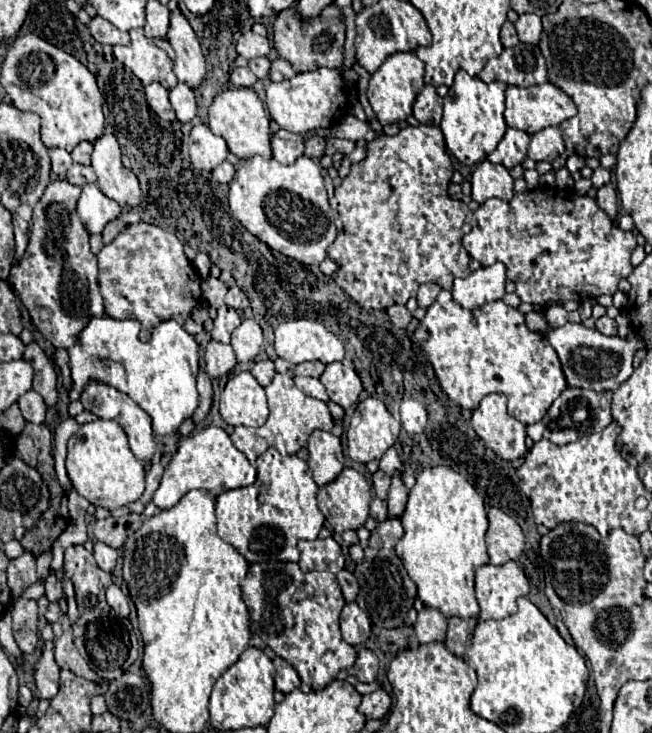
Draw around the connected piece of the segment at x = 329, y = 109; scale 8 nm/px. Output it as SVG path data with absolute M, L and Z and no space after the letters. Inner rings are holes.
M318 68L314 72L296 74L294 78L278 84L272 82L266 88L266 106L272 120L294 134L306 134L316 128L332 128L332 124L336 124L344 116L346 106L342 74L340 70Z

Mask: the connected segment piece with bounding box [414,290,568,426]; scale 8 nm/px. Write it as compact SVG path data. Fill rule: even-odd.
M442 290L420 320L414 340L426 352L448 398L470 412L478 408L478 402L482 402L486 394L496 392L508 398L508 414L524 426L530 426L540 422L550 402L568 388L558 354L554 354L546 334L532 332L524 322L524 314L518 312L518 308L506 306L502 300L466 310L454 302L450 290Z

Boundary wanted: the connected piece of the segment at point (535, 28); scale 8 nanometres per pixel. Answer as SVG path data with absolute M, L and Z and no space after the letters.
M522 14L516 20L514 26L518 30L520 42L524 42L524 44L538 44L540 34L542 34L542 22L540 22L540 18L536 14Z

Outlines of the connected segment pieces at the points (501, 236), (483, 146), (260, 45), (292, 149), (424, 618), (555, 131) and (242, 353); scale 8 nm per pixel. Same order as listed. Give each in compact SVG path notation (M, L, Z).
M536 188L522 194L516 192L510 202L502 202L498 198L486 200L474 212L472 232L462 238L462 244L478 262L504 262L508 278L516 284L516 294L522 302L544 304L548 300L556 300L562 304L564 300L580 302L602 294L614 296L618 282L628 278L628 274L634 270L630 254L636 248L636 238L632 232L620 230L616 220L598 208L596 200L586 194L566 194L566 190L560 188Z
M458 70L454 84L444 96L444 116L442 116L442 134L446 148L464 164L472 166L482 162L502 140L508 124L504 120L504 90L502 82L482 82L480 78L468 76L464 70Z
M252 30L244 32L240 38L238 38L238 44L236 44L236 52L244 58L258 58L258 56L268 56L270 54L270 40L264 38L264 36L258 36L254 34Z
M272 136L272 156L280 164L292 164L302 154L304 154L304 144L302 142L282 140L278 136Z
M424 606L418 612L414 632L416 632L416 638L420 644L444 642L444 638L446 638L446 616L436 608Z
M544 128L540 132L536 132L530 138L530 146L528 146L528 158L532 158L534 162L546 160L552 162L554 158L558 158L564 152L564 140L562 140L562 132L560 128Z
M242 320L242 324L232 334L232 348L238 362L250 362L260 352L264 342L262 328L256 320Z

